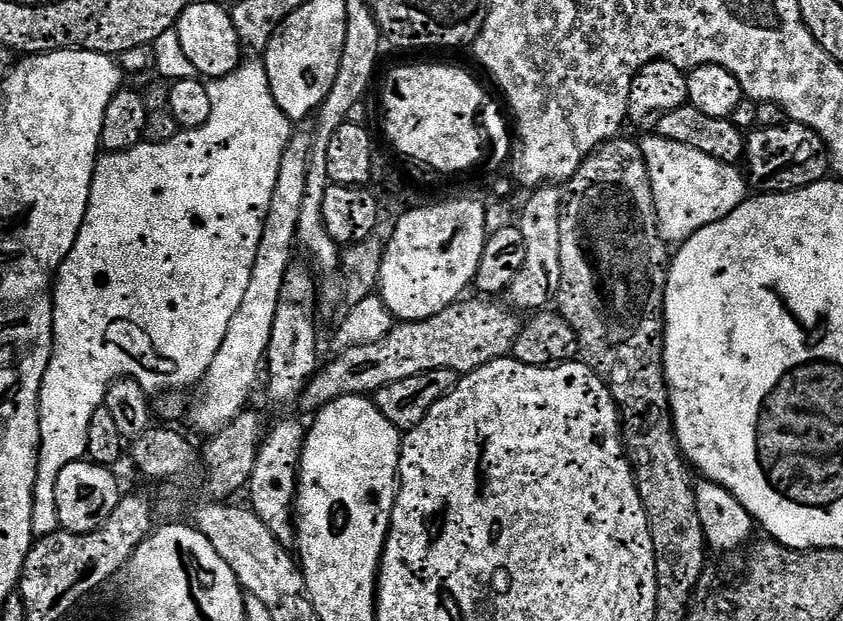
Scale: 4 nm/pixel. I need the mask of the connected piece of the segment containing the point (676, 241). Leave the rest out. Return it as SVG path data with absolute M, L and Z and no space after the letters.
M655 134L641 139L639 145L652 187L656 230L669 245L679 245L702 230L702 226L726 218L726 214L733 212L750 195L749 181L737 165L727 164L710 154L702 154L702 150L694 150L694 146Z

